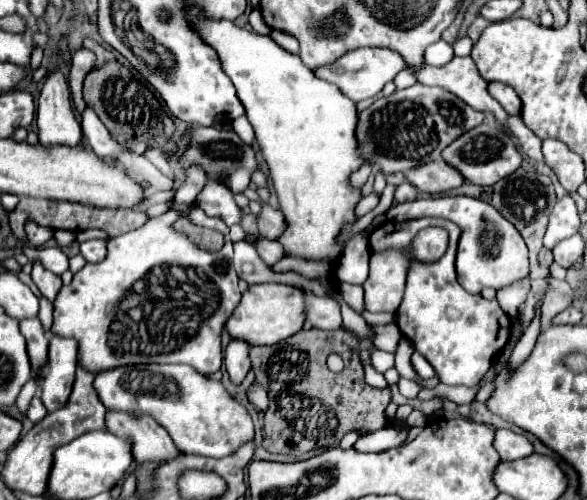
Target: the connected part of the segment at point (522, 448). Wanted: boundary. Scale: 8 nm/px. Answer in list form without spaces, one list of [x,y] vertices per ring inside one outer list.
[[[496,430],[494,448],[502,460],[516,460],[532,454],[532,444],[522,436],[514,434],[512,430]]]

